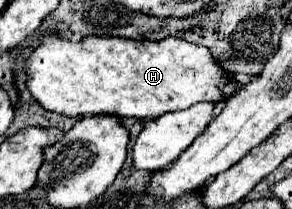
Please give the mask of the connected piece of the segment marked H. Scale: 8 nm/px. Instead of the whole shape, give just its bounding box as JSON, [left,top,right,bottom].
[27,37,231,119]

